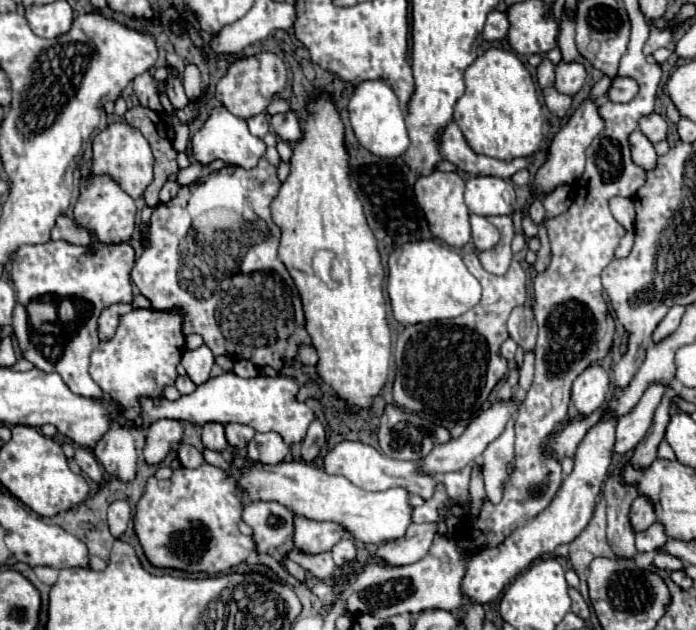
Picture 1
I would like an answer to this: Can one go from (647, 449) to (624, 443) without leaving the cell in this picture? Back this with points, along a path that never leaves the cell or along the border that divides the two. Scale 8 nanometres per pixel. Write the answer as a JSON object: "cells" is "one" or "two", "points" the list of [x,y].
{"cells":"two","points":[[631,454],[641,442],[641,439],[647,434],[655,416],[655,411],[663,400],[664,392],[667,392],[667,389],[672,386]]}

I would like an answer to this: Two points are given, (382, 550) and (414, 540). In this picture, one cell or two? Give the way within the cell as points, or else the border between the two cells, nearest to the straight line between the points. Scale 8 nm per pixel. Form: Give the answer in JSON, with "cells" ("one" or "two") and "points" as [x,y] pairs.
{"cells":"one","points":[[401,556]]}

